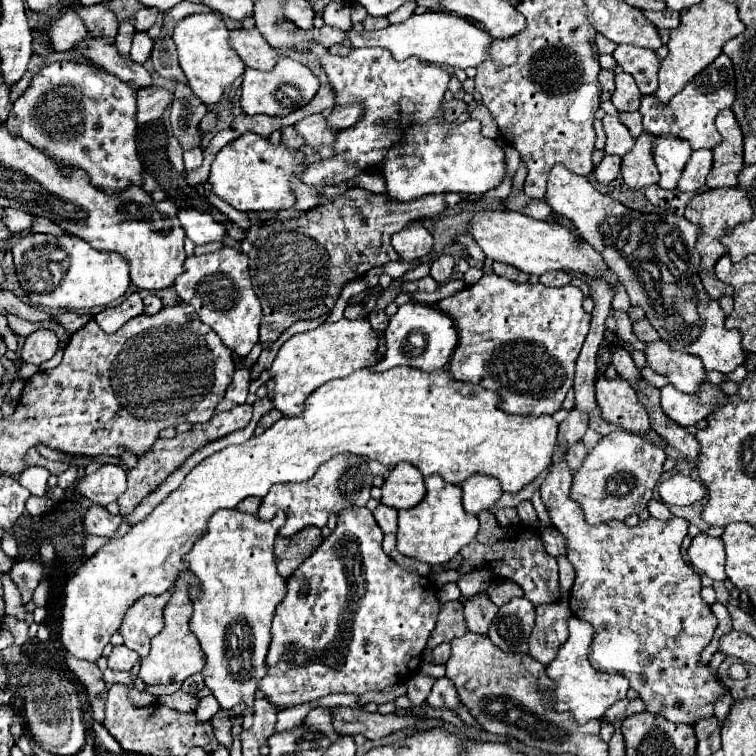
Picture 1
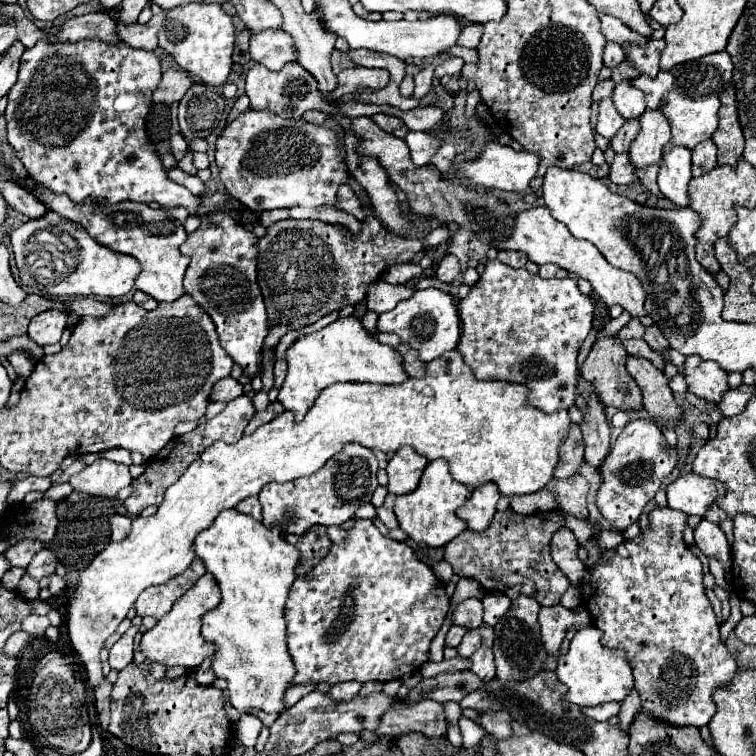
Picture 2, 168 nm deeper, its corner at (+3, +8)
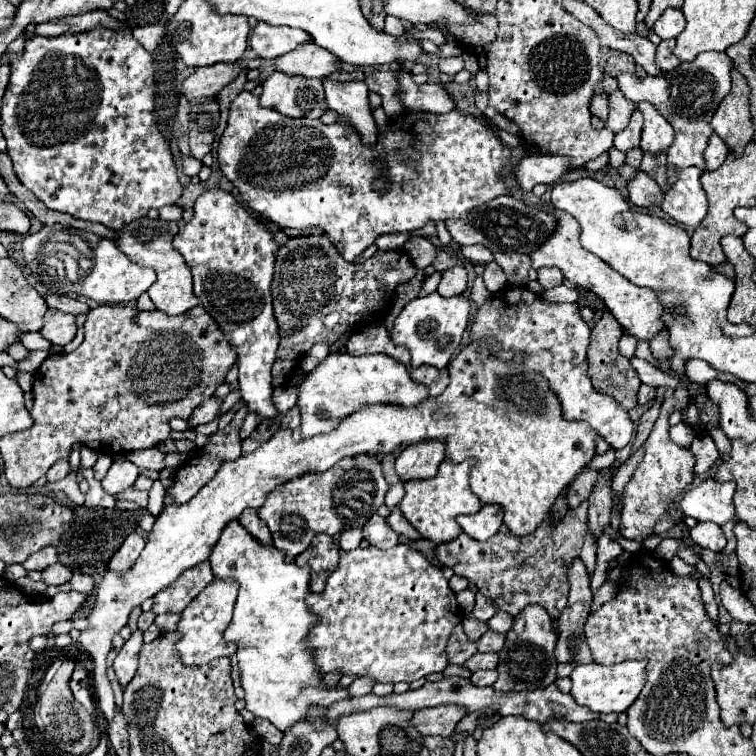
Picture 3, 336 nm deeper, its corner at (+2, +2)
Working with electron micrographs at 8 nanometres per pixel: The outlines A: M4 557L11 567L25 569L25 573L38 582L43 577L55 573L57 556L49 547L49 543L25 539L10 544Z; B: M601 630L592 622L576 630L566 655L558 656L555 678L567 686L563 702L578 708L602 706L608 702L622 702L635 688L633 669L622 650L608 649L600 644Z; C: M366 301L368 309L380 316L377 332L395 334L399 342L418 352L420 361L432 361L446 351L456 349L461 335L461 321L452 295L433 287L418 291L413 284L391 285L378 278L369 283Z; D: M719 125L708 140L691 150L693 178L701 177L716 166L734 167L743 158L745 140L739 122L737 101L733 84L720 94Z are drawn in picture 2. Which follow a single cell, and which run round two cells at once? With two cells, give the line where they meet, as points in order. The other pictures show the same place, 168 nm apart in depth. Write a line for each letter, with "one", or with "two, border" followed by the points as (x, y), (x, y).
A: two, border (48, 546), (40, 549), (29, 560), (25, 568)
B: one
C: two, border (417, 290), (398, 302), (379, 315)
D: two, border (711, 138), (716, 148), (717, 165)

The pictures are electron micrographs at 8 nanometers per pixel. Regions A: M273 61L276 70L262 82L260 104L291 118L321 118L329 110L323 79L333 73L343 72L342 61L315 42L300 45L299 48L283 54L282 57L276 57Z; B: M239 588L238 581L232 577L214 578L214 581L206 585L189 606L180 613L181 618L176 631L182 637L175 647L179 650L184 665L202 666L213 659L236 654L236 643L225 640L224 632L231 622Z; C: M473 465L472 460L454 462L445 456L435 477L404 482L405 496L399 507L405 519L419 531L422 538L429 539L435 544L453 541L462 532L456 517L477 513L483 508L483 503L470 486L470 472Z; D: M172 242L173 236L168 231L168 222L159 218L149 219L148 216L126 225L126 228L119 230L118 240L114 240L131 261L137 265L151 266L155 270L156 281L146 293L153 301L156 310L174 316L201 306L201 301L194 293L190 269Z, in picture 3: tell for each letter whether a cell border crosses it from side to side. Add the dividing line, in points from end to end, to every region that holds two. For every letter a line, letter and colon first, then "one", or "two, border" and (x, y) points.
A: two, border (276, 70), (306, 77), (320, 78), (322, 80)
B: one
C: one
D: one

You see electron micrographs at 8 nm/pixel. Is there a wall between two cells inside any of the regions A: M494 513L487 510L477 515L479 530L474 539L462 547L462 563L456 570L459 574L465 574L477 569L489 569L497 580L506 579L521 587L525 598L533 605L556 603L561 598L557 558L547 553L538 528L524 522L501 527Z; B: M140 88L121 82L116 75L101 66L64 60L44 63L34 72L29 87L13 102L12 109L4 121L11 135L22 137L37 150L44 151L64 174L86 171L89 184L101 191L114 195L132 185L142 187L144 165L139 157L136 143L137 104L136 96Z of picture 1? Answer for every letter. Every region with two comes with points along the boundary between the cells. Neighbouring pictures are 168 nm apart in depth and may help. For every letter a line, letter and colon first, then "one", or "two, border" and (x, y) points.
A: one
B: one

